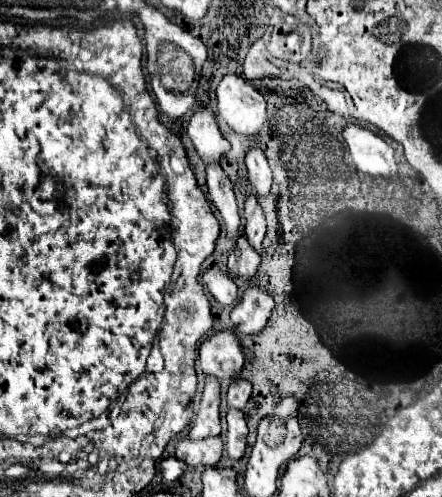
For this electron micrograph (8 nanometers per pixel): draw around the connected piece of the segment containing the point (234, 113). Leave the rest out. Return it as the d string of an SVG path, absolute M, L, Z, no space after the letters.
M229 74L217 86L217 118L225 120L237 134L257 136L267 122L265 98L241 76Z

